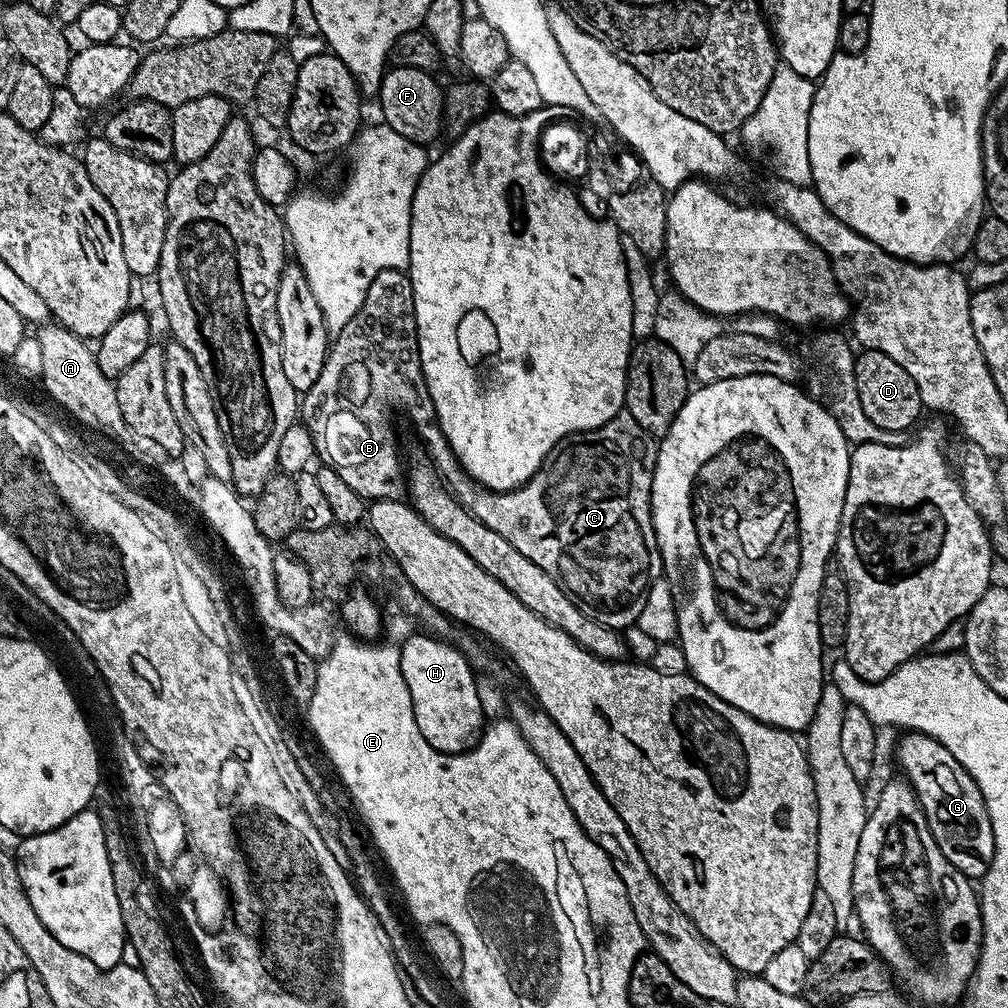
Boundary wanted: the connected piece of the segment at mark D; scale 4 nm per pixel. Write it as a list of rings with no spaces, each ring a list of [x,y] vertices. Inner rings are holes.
[[[873,348],[861,351],[856,356],[856,367],[854,369],[856,378],[856,389],[858,398],[862,402],[862,410],[874,426],[878,426],[887,432],[903,434],[916,419],[924,408],[922,398],[918,394],[918,386],[910,374],[890,354],[882,354]]]

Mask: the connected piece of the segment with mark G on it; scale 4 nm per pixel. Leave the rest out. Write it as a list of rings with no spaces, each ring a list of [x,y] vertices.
[[[909,730],[901,736],[904,737],[896,744],[896,760],[900,763],[901,770],[904,771],[903,779],[911,786],[912,793],[916,795],[916,800],[920,803],[920,809],[924,811],[928,829],[938,850],[942,850],[945,858],[969,880],[983,881],[990,862],[994,858],[996,847],[994,846],[994,830],[990,826],[990,814],[986,810],[986,802],[982,798],[980,787],[976,785],[974,778],[970,778],[970,774],[958,762],[958,758],[954,758],[954,754],[950,754],[950,750],[942,746],[942,742],[921,732]]]

